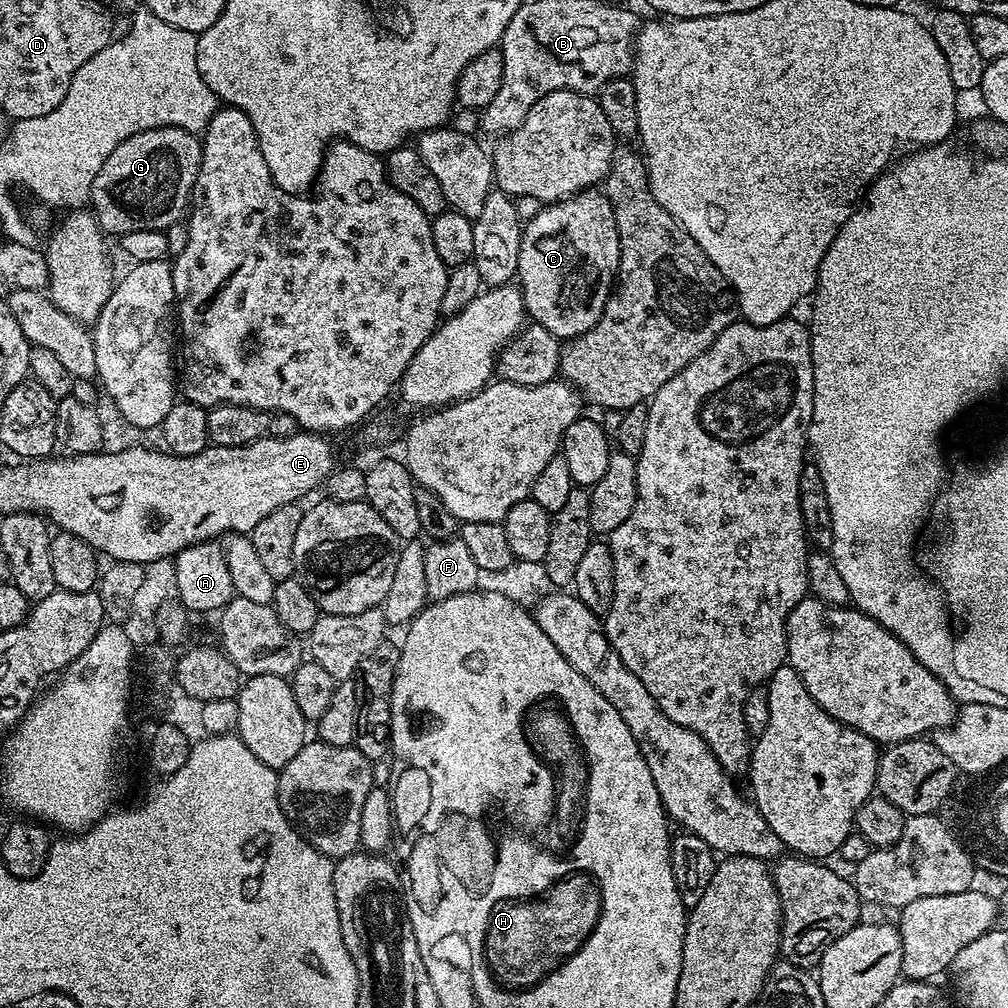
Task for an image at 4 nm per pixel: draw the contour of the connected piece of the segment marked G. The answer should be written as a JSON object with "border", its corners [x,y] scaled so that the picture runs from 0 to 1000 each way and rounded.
{"border":[[[154,127],[125,137],[101,161],[101,169],[93,177],[89,206],[100,230],[118,236],[129,232],[129,228],[161,230],[176,221],[188,205],[199,161],[200,139],[192,131]]]}

